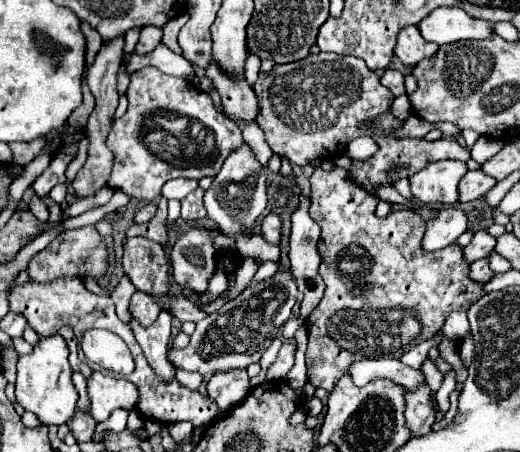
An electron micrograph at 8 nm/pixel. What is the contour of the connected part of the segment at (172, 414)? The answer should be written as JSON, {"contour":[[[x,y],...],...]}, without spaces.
{"contour":[[[126,323],[114,327],[114,333],[120,335],[120,337],[126,341],[126,345],[130,347],[130,353],[132,353],[132,357],[134,357],[134,363],[136,363],[134,371],[132,371],[130,375],[122,375],[122,379],[126,379],[126,381],[130,381],[130,383],[134,383],[134,385],[138,387],[140,399],[138,399],[136,411],[138,411],[142,417],[160,421],[160,423],[164,423],[164,425],[172,425],[172,423],[176,423],[176,421],[190,421],[194,427],[200,427],[202,423],[214,420],[217,417],[218,407],[216,407],[216,404],[208,399],[208,397],[203,397],[198,391],[186,389],[186,387],[180,385],[180,382],[176,381],[176,379],[172,379],[170,383],[162,383],[162,379],[158,379],[158,375],[154,375],[154,371],[150,369],[150,365],[148,365],[148,361],[142,349],[138,347],[138,343],[136,343],[136,339],[134,339],[134,335],[132,335],[132,331],[130,331],[130,327],[128,327]]]}

